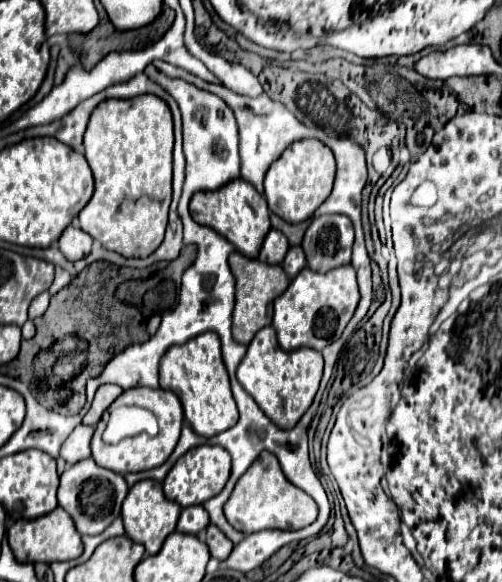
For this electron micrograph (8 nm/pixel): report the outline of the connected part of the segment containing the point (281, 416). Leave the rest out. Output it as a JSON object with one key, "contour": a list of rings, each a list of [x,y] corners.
{"contour":[[[263,327],[261,331],[257,331],[237,369],[237,379],[243,385],[243,389],[255,399],[263,413],[281,429],[293,429],[297,425],[297,421],[313,403],[321,377],[323,377],[321,353],[309,347],[299,347],[297,351],[281,351],[273,327]]]}

